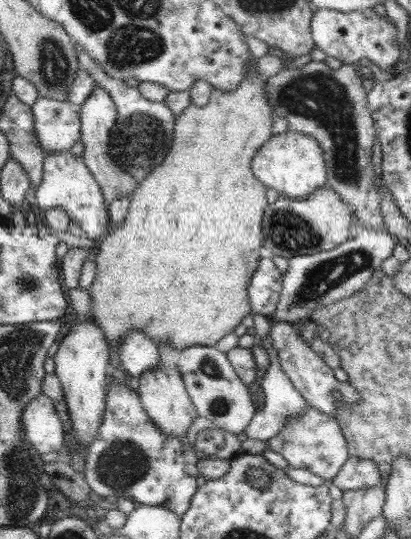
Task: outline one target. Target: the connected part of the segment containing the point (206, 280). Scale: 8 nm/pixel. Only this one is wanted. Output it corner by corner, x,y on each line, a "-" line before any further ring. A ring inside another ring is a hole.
251,56
251,60
247,62
246,74
239,82
237,88
231,92
211,89
209,100
205,106
201,108
190,104
183,109
183,113
175,115
175,139
169,155
165,161
159,165
146,179
135,188
131,195
131,202
128,208
127,215
124,219
124,224
117,227
111,227
105,237
96,245
96,255
94,259
97,265
97,272
94,282
89,287
93,304
92,315
90,316
99,324
106,334
106,340
109,341
111,349
117,352
120,349
124,337
132,329
140,329
148,333
158,343
161,341
170,341
174,348
183,351
187,346
205,345
213,347
223,335
231,333
237,325
241,324
241,320
251,314
251,308
247,297
246,287
251,279
252,273
258,264
259,247
263,243
263,234
261,233
261,218
263,217
264,209
267,207
265,200
266,188
253,176
250,163
253,154
272,136
271,124
273,123
273,110
265,98
265,80
259,78
259,73
256,67
257,61

